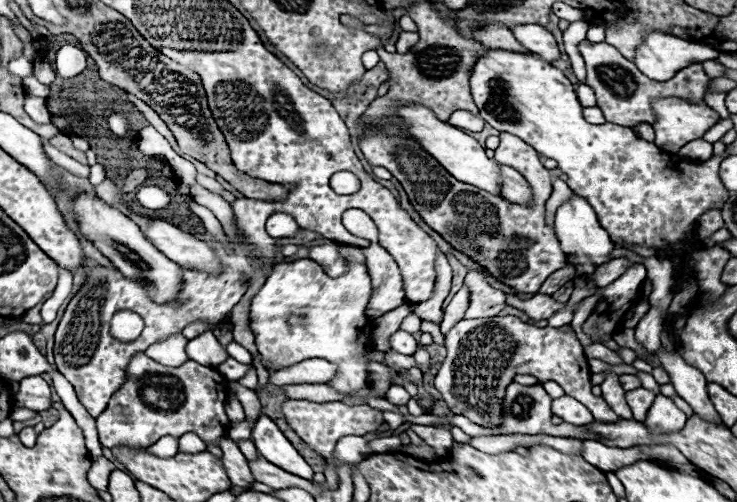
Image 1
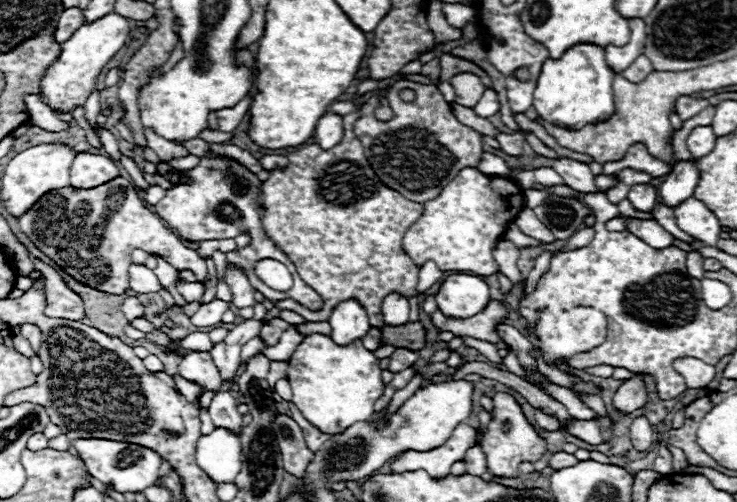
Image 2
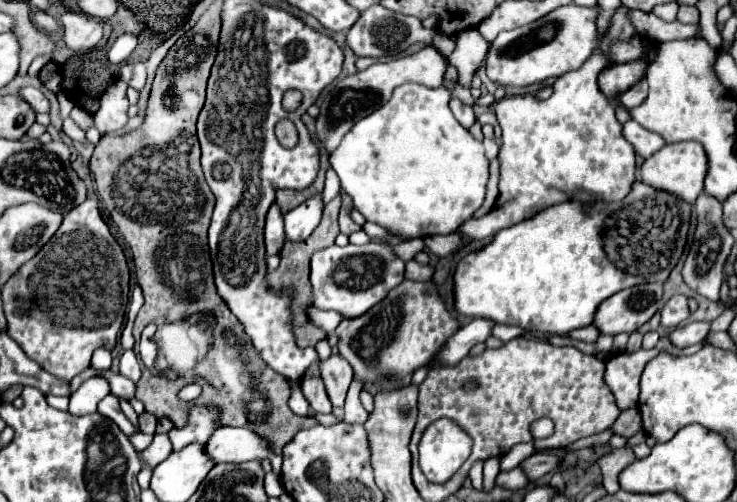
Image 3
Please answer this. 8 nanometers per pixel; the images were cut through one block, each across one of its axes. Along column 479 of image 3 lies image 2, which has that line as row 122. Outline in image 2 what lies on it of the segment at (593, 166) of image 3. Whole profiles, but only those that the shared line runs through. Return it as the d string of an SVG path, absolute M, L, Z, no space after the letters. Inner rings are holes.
M246 96L246 100L238 102L238 106L230 108L230 110L220 110L218 128L220 128L222 132L232 132L232 130L236 130L238 124L240 124L240 120L246 116L246 112L248 112L248 108L250 108L250 102L252 102L252 98Z

